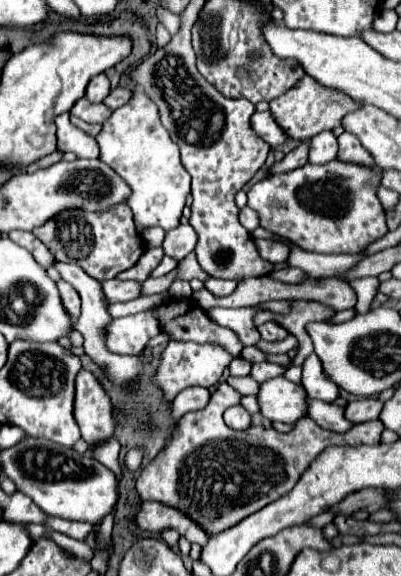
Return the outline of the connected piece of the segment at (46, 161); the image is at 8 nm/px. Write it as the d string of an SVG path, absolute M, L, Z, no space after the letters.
M55 150L53 154L49 154L49 156L45 156L45 158L37 160L37 162L33 162L33 164L27 168L27 172L35 172L35 170L45 168L45 166L51 166L51 164L55 164L55 162L59 162L59 160L61 160L61 152Z

